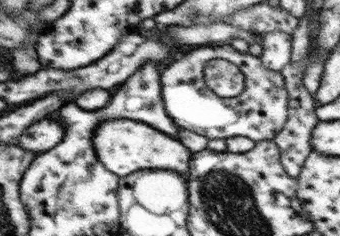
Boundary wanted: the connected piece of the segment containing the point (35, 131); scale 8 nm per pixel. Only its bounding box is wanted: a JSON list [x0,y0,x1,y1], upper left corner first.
[17,120,65,154]

